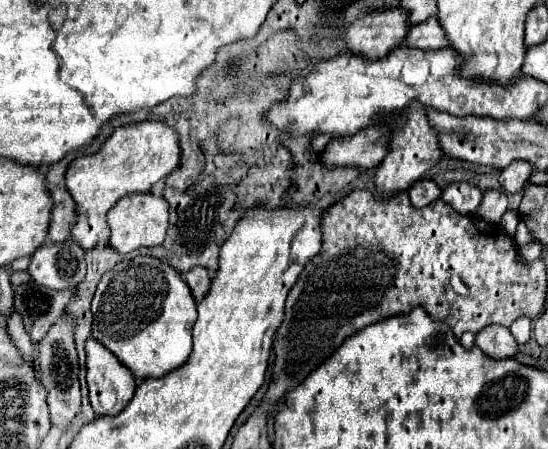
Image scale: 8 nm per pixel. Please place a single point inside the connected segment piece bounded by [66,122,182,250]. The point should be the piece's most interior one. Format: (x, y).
(134, 158)

